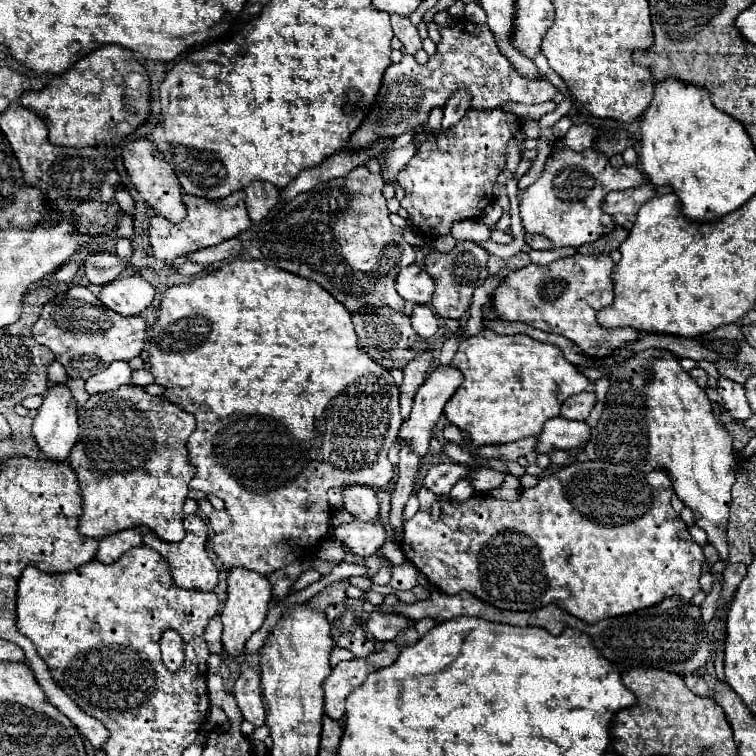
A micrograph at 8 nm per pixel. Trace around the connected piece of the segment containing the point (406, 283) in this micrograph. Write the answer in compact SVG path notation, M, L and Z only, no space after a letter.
M412 264L398 272L396 292L412 304L430 304L434 284L432 284L432 278L428 276L428 272L424 272L424 268Z

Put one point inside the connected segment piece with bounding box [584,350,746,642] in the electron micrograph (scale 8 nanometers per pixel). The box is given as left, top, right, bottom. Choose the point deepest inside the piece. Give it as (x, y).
(655, 416)

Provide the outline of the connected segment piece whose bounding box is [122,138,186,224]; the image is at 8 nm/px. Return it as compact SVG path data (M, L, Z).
M140 138L140 140L128 142L124 146L122 160L124 160L126 174L130 178L130 184L138 190L142 202L146 202L154 210L154 214L164 216L172 224L180 224L180 220L186 218L186 208L182 204L182 188L180 188L180 182L178 182L176 174L172 172L170 164L164 160L162 152L150 140Z

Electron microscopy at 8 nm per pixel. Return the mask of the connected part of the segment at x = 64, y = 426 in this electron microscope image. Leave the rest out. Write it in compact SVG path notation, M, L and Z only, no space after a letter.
M66 384L48 388L48 394L44 396L44 404L38 408L38 414L34 418L32 436L34 436L40 452L44 452L44 458L54 460L54 462L68 460L70 450L74 448L74 444L78 440L78 406Z

